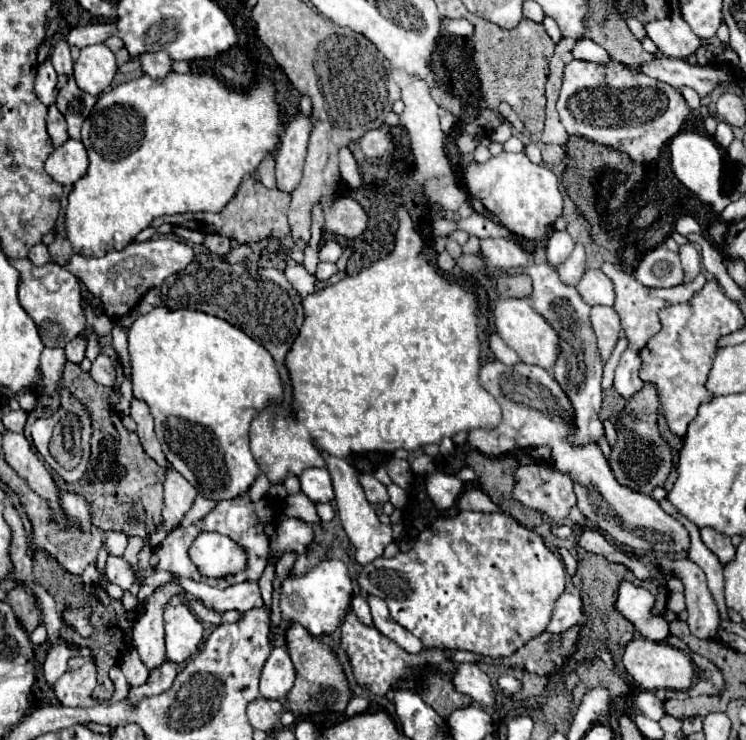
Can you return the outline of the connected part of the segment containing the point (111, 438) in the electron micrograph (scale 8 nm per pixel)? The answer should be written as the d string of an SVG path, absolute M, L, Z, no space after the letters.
M66 363L64 375L62 375L62 387L68 387L68 391L84 403L90 419L92 419L92 437L90 437L90 465L86 475L76 483L58 481L58 487L70 493L84 495L92 505L94 525L108 531L120 531L126 535L138 535L146 539L150 535L150 507L152 507L152 525L158 527L162 507L164 507L164 495L162 495L162 483L166 479L166 473L162 467L156 467L156 463L144 453L138 435L126 431L126 427L120 421L120 415L116 415L114 409L108 405L108 395L112 389L96 385L96 381L82 371L78 365Z

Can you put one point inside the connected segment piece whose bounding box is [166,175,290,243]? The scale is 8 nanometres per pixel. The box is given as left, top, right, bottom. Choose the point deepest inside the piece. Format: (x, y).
(255, 212)

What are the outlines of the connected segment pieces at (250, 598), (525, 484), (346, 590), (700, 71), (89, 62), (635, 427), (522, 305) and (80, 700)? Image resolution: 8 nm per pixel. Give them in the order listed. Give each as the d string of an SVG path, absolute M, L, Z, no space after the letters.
M188 581L192 583L192 587L188 585L184 591L196 599L200 599L206 607L224 613L230 609L236 611L248 611L252 607L260 607L262 605L262 597L260 597L260 587L256 581L242 581L238 585L232 585L228 589L216 589L210 587L208 583L196 583L196 581Z
M528 461L528 463L518 463L514 471L514 489L512 489L512 499L518 501L520 505L534 509L554 523L560 523L562 519L568 517L570 509L576 507L576 493L574 493L574 479L572 475L560 473L552 463L542 463L542 461Z
M324 559L316 569L308 571L304 577L290 575L284 579L280 589L280 609L284 623L300 623L312 637L330 635L338 629L342 615L350 607L352 581L348 569L338 559Z
M660 57L656 61L640 65L638 69L642 73L646 73L648 77L660 79L676 89L690 87L698 95L710 93L730 73L730 67L726 67L726 65L722 65L722 67L712 67L712 65L698 67L698 65L690 65L684 59L672 59L672 57Z
M88 45L74 63L74 79L78 87L94 97L106 91L116 75L114 53L106 45Z
M644 383L644 387L626 403L626 411L634 411L632 419L624 419L622 423L618 423L630 431L618 431L618 445L612 449L610 467L612 467L614 475L618 477L618 481L624 481L626 487L632 487L634 491L640 491L640 493L652 493L654 487L662 487L672 471L672 449L662 439L660 429L658 429L658 405L660 405L658 389L654 387L654 383Z
M498 297L492 301L492 321L496 327L496 333L502 337L502 341L516 351L516 355L530 365L544 367L550 371L554 367L556 355L558 355L558 335L556 331L544 321L542 315L538 315L528 299L516 299L516 297Z
M86 661L76 671L66 671L54 685L56 697L62 705L68 707L94 707L98 701L92 699L96 687L96 667L92 661Z

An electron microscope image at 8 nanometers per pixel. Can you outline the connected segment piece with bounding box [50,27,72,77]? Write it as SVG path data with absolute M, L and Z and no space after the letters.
M68 27L62 29L62 39L56 43L56 47L52 49L52 65L56 69L58 75L72 75L72 55L70 55L70 45L66 43L66 33Z

